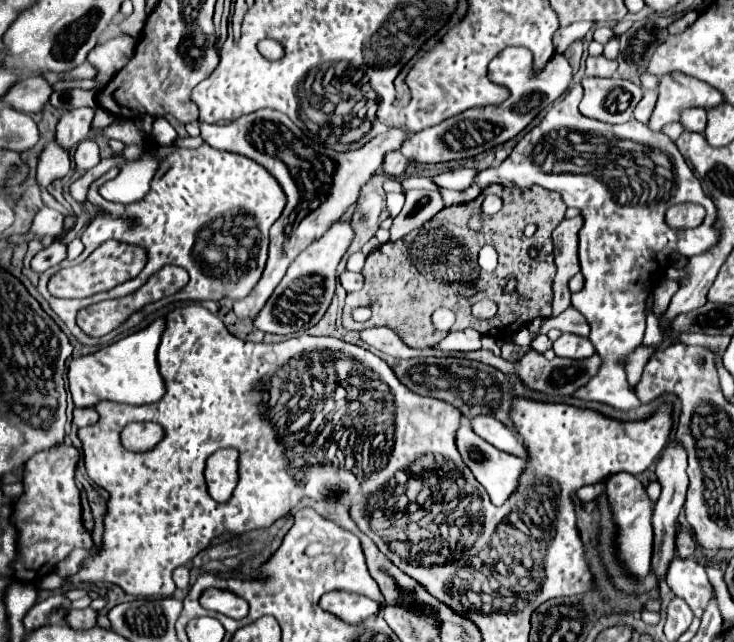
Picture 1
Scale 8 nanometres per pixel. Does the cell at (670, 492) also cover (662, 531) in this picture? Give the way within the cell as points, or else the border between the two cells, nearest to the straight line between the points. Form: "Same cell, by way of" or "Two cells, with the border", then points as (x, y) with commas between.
Same cell, by way of (662, 512), (659, 526)

